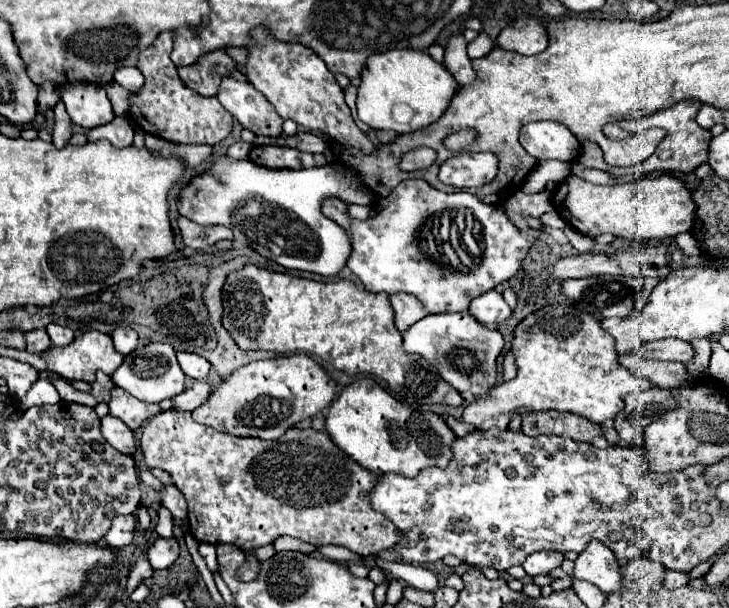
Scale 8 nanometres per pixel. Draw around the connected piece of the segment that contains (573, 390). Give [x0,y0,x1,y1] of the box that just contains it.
[463,302,651,430]

